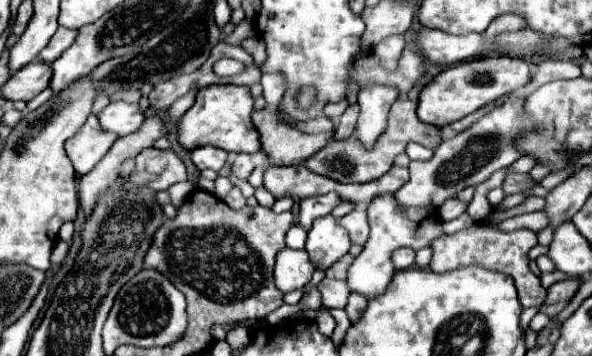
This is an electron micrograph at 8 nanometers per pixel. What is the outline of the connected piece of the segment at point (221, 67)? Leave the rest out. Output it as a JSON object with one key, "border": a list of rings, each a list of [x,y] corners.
{"border":[[[223,59],[223,61],[215,63],[215,73],[217,75],[237,75],[241,71],[243,71],[243,67],[239,63],[231,61],[231,59]]]}

